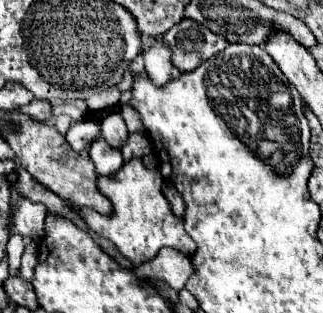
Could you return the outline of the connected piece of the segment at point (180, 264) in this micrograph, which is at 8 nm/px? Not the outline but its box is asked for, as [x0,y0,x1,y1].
[131,248,193,290]

